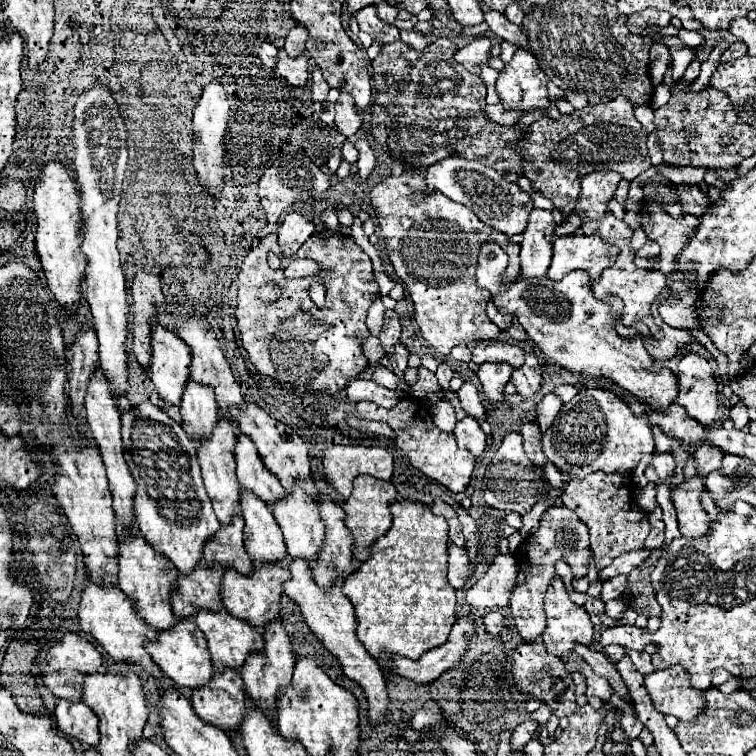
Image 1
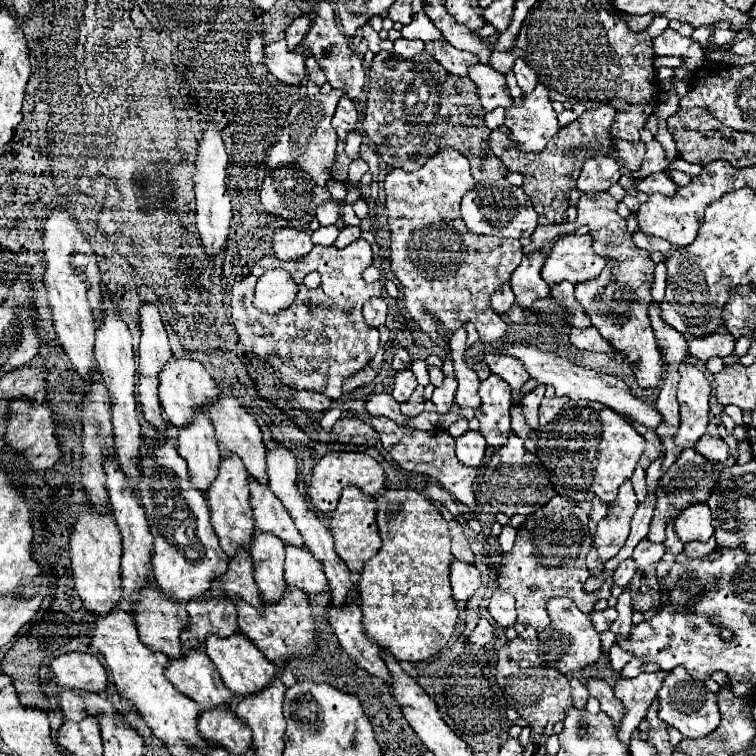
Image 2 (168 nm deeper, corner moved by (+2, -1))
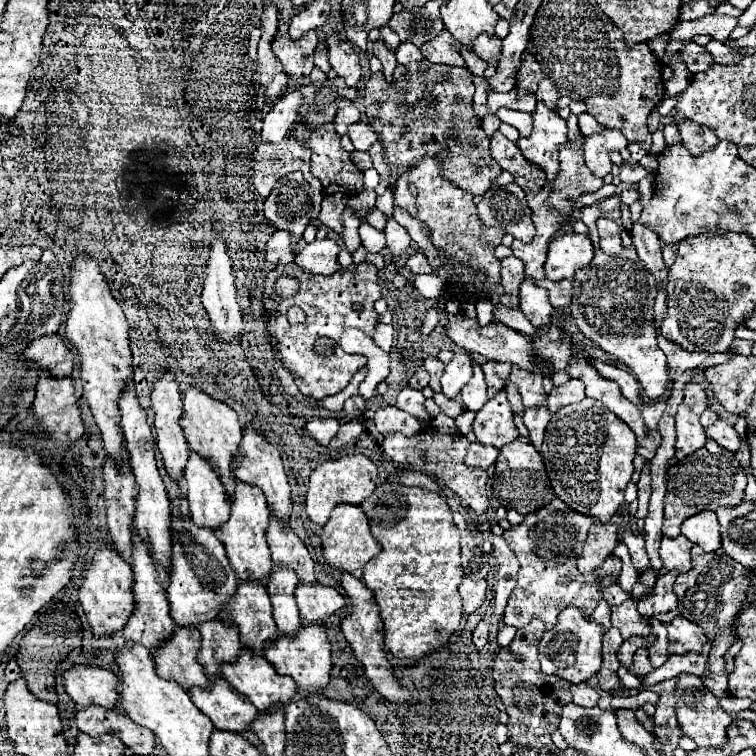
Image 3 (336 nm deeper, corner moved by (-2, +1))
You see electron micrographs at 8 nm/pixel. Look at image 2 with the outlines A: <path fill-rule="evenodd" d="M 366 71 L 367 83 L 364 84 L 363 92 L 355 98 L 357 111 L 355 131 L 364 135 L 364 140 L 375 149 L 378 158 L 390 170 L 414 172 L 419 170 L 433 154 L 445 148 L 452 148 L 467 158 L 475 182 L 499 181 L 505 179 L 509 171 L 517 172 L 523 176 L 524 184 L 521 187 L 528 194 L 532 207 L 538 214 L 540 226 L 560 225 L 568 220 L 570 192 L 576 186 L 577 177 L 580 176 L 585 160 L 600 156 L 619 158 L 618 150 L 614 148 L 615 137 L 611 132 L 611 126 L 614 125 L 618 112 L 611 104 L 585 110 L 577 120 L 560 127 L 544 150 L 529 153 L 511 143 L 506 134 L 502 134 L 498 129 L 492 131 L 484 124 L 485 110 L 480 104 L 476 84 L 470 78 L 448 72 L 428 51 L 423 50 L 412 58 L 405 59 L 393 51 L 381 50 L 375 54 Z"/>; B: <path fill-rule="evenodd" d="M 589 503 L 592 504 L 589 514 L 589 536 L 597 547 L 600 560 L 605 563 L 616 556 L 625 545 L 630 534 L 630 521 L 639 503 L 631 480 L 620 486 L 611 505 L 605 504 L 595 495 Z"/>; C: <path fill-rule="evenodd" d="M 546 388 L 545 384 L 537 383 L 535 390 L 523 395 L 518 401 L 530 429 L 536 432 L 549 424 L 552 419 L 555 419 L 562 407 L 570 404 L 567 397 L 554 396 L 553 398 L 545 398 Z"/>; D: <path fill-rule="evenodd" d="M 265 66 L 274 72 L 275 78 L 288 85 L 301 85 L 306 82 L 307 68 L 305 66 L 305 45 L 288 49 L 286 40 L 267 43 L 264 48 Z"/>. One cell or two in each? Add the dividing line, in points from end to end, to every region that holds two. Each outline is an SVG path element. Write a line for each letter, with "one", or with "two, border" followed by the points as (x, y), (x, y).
A: two, border (492, 131), (489, 134), (488, 146), (509, 170)
B: two, border (609, 505), (607, 512), (595, 527), (595, 534), (592, 540)
C: two, border (544, 396), (538, 408), (539, 428)
D: one

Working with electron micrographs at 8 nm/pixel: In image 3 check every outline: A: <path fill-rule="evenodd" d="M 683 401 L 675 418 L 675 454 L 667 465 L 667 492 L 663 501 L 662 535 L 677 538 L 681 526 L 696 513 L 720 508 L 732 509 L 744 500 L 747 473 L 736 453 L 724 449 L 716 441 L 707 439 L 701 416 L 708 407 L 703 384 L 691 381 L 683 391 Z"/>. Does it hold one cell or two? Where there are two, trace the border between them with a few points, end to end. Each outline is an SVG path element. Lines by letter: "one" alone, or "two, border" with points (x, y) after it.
A: two, border (707, 439), (701, 448), (696, 449), (667, 467)

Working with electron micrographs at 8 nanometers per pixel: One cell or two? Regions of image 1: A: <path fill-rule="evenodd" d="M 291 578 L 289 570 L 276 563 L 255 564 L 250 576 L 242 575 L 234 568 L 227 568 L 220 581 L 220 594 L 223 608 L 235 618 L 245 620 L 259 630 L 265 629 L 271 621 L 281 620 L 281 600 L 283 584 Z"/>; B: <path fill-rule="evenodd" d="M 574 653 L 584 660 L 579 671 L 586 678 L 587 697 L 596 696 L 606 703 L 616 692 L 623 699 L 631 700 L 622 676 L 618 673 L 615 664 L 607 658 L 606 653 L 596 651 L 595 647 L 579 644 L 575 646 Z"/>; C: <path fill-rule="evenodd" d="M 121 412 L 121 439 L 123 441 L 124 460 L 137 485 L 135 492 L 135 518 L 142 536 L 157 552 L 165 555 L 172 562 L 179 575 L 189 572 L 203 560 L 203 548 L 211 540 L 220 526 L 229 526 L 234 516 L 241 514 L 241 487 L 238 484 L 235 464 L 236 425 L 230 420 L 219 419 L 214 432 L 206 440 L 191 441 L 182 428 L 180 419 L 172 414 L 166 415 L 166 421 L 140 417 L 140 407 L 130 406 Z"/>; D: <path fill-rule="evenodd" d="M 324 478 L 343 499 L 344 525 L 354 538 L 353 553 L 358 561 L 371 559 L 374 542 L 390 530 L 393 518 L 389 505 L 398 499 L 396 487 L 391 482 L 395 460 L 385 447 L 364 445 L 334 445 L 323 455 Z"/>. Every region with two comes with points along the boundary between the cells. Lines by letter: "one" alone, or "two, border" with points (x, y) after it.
A: one
B: two, border (583, 662), (586, 662), (596, 673), (603, 676), (614, 691)
C: two, border (196, 443), (196, 455), (202, 482), (215, 517), (221, 525)
D: two, border (390, 480), (383, 480), (370, 474), (359, 474), (352, 481), (349, 497), (343, 500)

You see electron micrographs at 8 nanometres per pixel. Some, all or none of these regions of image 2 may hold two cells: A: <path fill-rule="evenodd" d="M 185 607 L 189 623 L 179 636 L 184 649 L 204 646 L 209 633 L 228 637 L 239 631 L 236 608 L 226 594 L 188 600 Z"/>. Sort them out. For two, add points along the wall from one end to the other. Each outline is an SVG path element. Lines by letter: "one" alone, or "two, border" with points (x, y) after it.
A: one

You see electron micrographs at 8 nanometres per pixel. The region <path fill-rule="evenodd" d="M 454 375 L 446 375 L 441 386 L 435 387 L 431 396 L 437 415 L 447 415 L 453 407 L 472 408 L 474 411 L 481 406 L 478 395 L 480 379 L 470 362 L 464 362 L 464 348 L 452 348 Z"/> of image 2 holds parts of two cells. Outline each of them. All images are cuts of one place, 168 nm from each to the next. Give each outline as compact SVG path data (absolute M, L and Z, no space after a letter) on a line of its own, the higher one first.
M452 348L451 357L454 360L454 375L458 381L455 405L476 411L481 406L480 395L478 395L481 380L478 379L470 362L464 362L464 348Z
M446 375L441 386L435 387L434 393L431 396L431 401L434 402L437 415L447 415L455 407L455 392L457 390L458 381L455 375Z

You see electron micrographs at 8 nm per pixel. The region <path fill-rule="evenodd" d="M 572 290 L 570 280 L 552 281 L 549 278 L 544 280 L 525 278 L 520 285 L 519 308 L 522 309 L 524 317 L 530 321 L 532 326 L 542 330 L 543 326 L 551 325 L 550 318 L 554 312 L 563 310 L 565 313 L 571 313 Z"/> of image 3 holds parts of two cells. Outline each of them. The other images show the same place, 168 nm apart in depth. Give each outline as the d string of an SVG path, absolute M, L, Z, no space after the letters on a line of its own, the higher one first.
M525 278L520 285L519 299L519 308L532 326L542 330L543 326L551 325L550 318L555 308L550 304L545 288L535 286L531 278Z
M531 278L535 286L545 288L548 291L548 299L555 312L563 310L565 313L571 313L571 299L572 299L572 281L561 280L552 281L549 278L544 280Z

